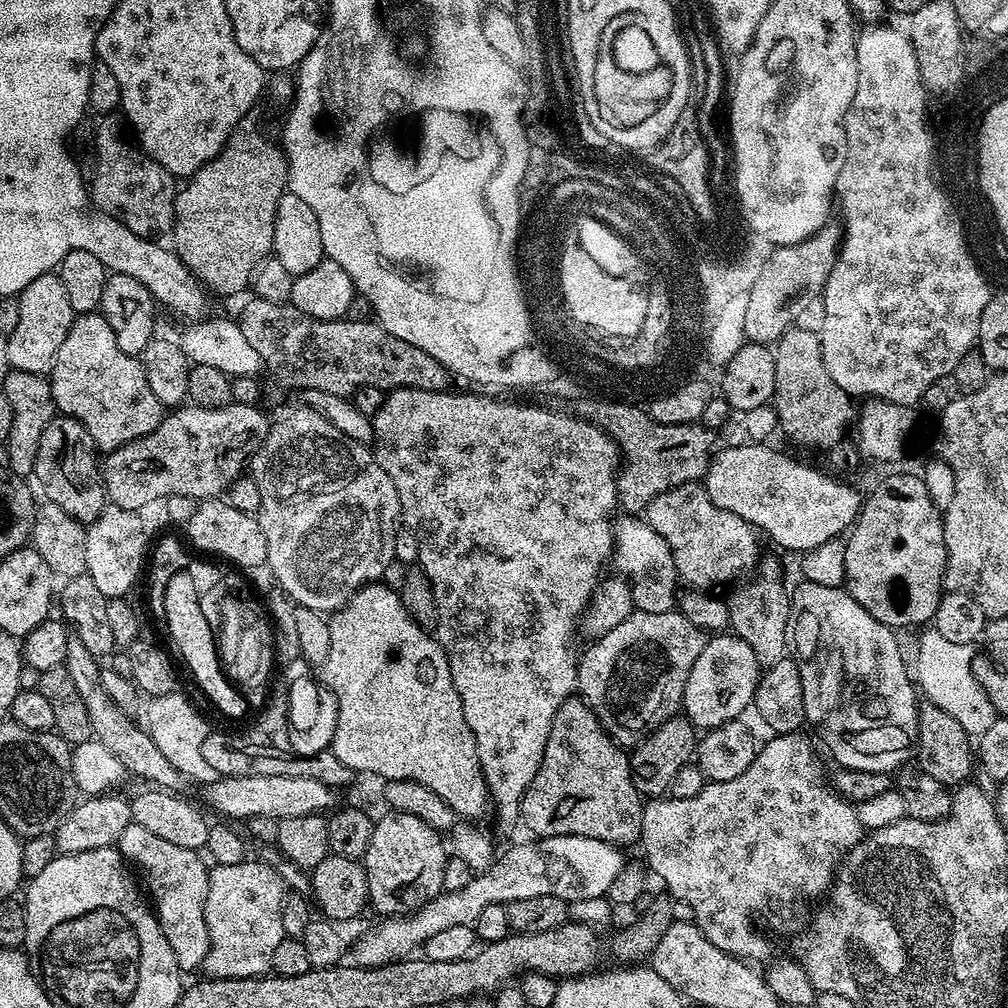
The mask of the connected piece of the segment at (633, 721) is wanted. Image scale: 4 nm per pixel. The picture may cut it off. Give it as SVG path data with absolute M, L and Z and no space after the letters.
M633 610L630 618L618 622L614 630L591 641L592 645L579 657L576 670L576 682L579 695L585 704L589 704L602 726L608 731L608 737L621 748L628 750L644 740L662 722L681 711L686 690L686 678L690 678L690 670L694 662L698 662L698 654L702 654L702 646L706 634L690 618L686 618L678 610L650 614Z

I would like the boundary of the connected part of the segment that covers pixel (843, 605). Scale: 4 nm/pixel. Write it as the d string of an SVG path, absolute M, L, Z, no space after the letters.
M801 579L800 585L791 589L792 609L790 610L790 622L788 623L788 652L791 659L795 660L798 670L802 674L802 698L804 699L804 719L809 725L820 731L824 744L836 755L836 764L842 768L853 770L870 770L871 772L895 773L905 767L906 761L900 752L908 747L913 747L919 730L919 707L917 689L914 687L913 677L910 675L910 668L904 665L904 656L900 653L900 644L896 641L897 633L887 628L878 618L874 618L864 607L855 600L843 587L831 588L820 586L815 582Z

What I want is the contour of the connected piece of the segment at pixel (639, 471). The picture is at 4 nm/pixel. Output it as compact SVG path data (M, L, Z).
M599 398L585 402L582 416L583 419L596 424L620 450L622 467L616 474L616 495L619 507L624 508L625 513L647 513L648 503L658 494L683 484L703 481L708 472L708 461L714 455L713 433L699 422L649 422L645 416L641 416L641 410L635 403L618 404Z

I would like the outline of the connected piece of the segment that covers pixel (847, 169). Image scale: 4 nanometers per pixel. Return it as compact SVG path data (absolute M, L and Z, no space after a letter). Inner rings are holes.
M868 26L857 35L856 57L858 58L858 90L854 90L854 102L850 102L848 114L844 118L844 129L848 139L846 158L842 162L842 170L838 174L838 182L834 193L838 201L839 219L842 221L843 240L840 243L840 251L836 255L833 269L826 278L822 303L824 313L820 316L820 328L818 335L822 346L822 362L842 386L848 395L853 398L871 398L873 400L885 400L890 403L918 405L920 399L931 390L932 384L939 382L943 376L951 377L956 371L960 359L973 351L980 334L980 319L982 310L986 310L989 297L985 292L984 284L976 269L967 260L964 254L964 244L961 243L960 225L957 224L956 216L949 211L944 196L936 189L932 178L927 176L929 165L929 142L928 135L924 130L922 103L928 99L927 94L921 94L920 89L925 87L924 80L918 70L918 58L907 31L896 28L880 28L882 26Z

